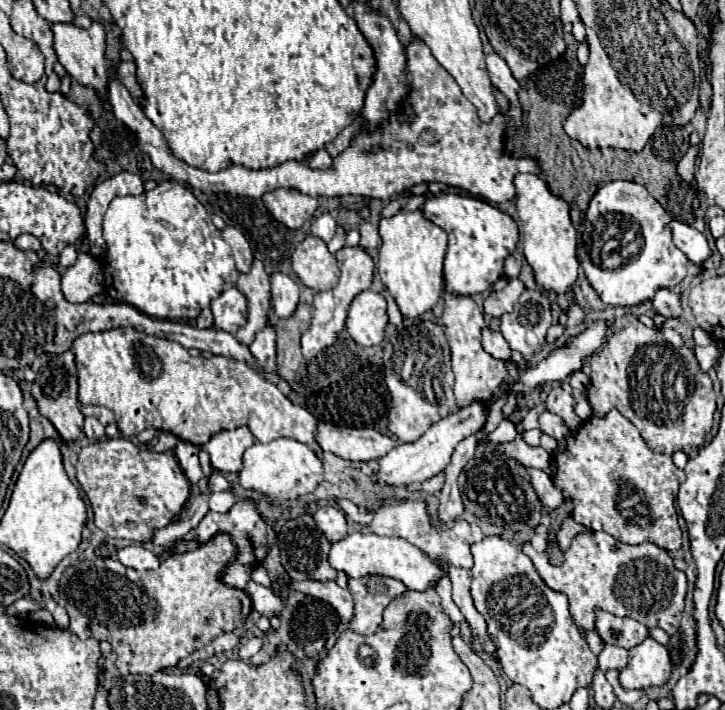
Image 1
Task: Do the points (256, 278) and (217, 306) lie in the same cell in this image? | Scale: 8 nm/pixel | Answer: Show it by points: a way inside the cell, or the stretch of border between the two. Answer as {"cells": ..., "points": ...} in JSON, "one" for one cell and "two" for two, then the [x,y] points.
{"cells":"two","points":[[234,335],[246,323],[247,320],[246,297],[235,286]]}

